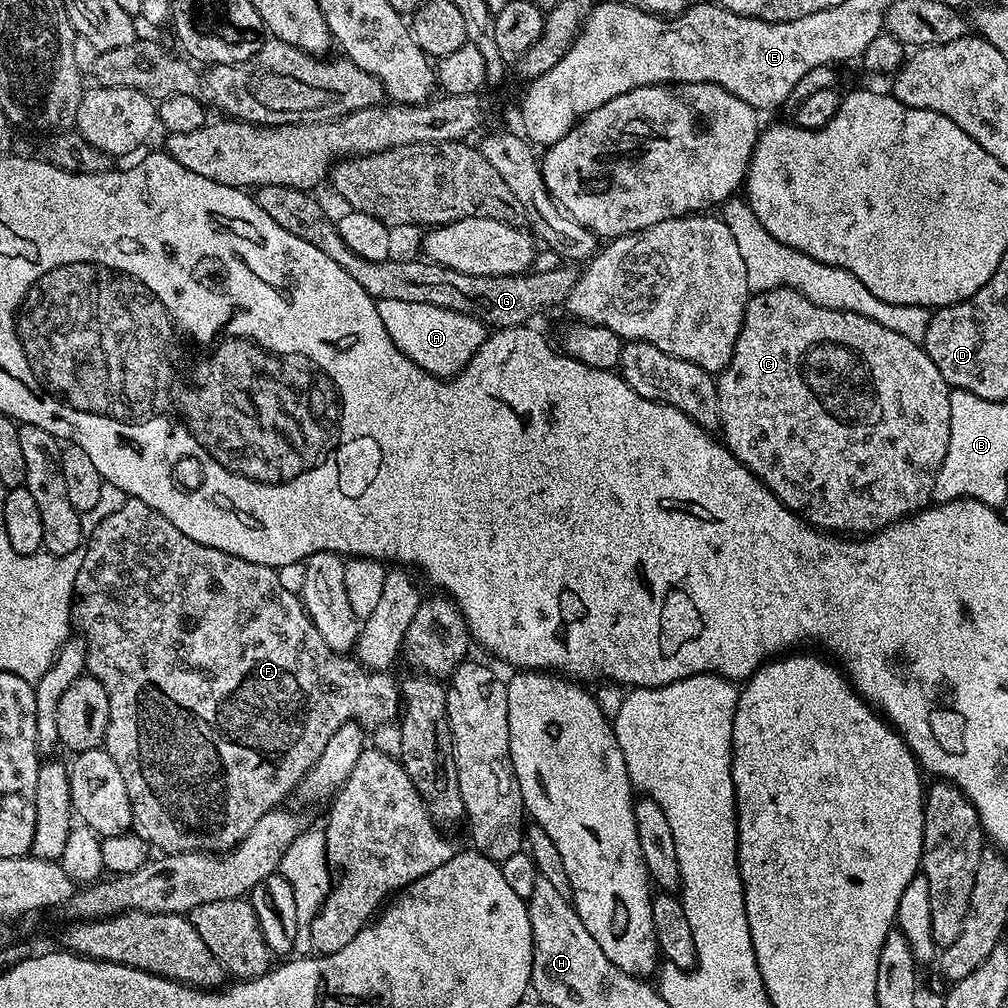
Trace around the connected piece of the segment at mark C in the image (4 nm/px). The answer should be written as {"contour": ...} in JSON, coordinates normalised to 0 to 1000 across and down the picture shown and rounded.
{"contour":[[[768,286],[763,290],[749,291],[743,297],[728,351],[717,369],[713,370],[710,386],[714,408],[713,428],[718,429],[716,437],[722,447],[746,467],[783,506],[802,517],[806,523],[822,530],[864,530],[926,499],[928,474],[935,465],[938,446],[942,442],[942,386],[938,375],[931,371],[931,363],[923,359],[910,338],[895,335],[895,331],[855,312],[808,304],[804,296],[792,292],[786,286]]]}

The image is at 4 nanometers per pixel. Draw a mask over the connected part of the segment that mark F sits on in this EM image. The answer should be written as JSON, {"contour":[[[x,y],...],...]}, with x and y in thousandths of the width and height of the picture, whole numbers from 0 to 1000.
{"contour":[[[127,494],[119,506],[97,519],[97,524],[82,541],[84,553],[77,565],[71,590],[70,618],[79,622],[83,637],[86,670],[97,673],[105,681],[109,692],[109,716],[105,720],[105,732],[101,741],[117,756],[121,773],[125,775],[125,788],[129,788],[129,800],[134,820],[152,842],[168,845],[226,845],[240,835],[252,815],[260,808],[279,801],[278,796],[297,781],[303,768],[315,756],[323,736],[331,732],[335,720],[344,714],[352,714],[361,720],[388,718],[398,709],[399,691],[394,672],[384,666],[365,666],[348,650],[332,647],[319,637],[319,629],[312,625],[302,596],[293,586],[282,580],[275,564],[260,562],[256,558],[244,558],[224,546],[212,542],[200,542],[192,534],[185,534],[173,518],[169,518],[157,506],[145,502],[145,498]]]}

